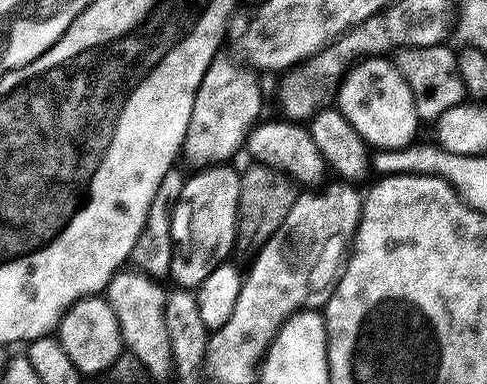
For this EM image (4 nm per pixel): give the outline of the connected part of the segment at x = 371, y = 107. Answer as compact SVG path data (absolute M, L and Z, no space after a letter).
M381 56L359 60L359 65L355 69L353 66L338 85L336 105L348 123L352 123L352 127L356 127L366 140L367 146L378 151L402 151L413 139L420 118L408 83L400 75L397 64L388 60Z

